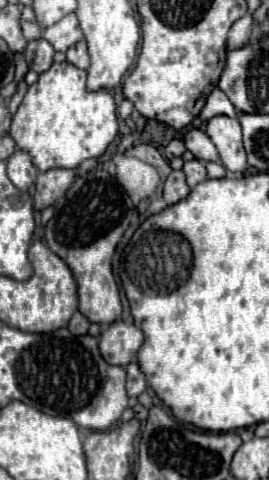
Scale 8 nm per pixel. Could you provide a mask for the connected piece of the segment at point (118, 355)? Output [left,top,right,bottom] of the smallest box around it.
[100,320,144,366]

